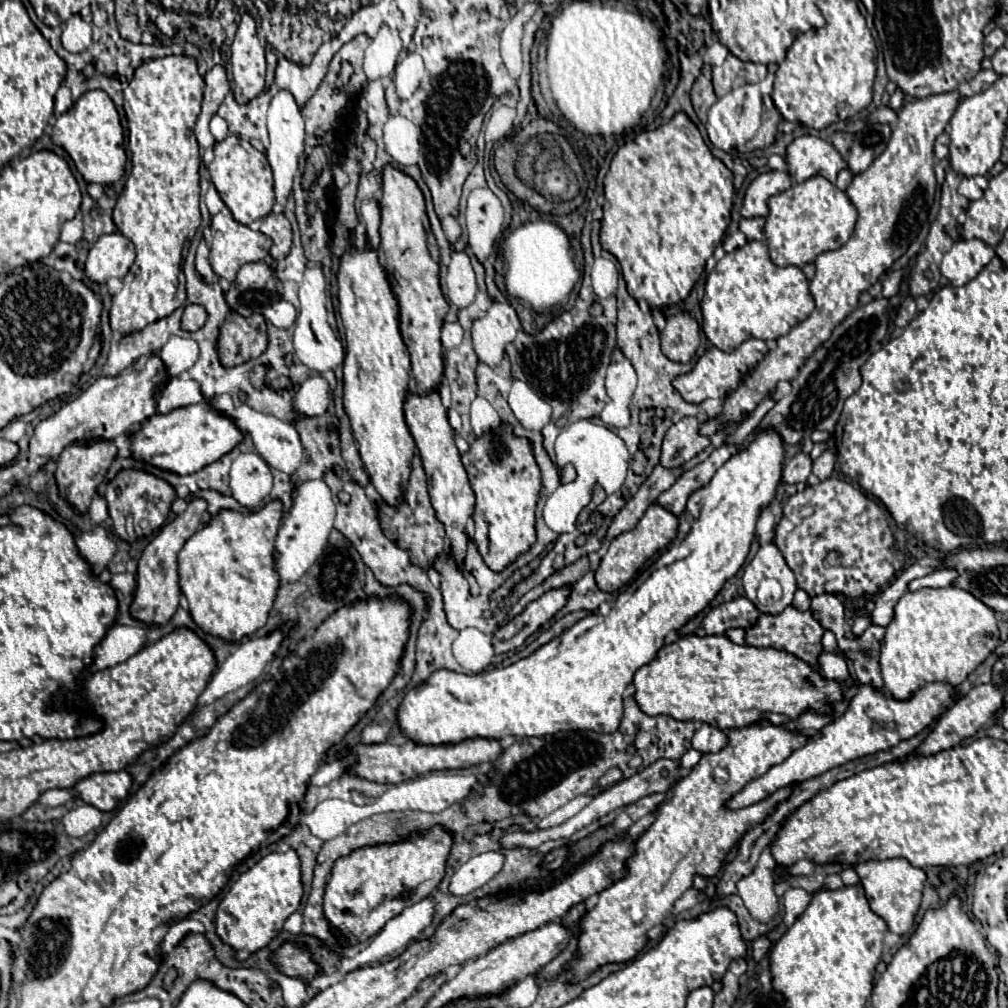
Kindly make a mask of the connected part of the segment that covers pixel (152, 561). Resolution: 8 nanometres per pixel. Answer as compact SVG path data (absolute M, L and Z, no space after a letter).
M194 497L188 503L188 509L182 515L168 521L160 531L156 531L154 539L150 539L150 543L144 547L140 561L138 561L136 591L134 591L134 601L130 607L130 613L134 619L140 619L144 623L166 625L170 621L170 617L174 615L174 611L178 607L178 599L180 599L176 557L178 557L178 551L182 549L182 545L186 543L186 539L190 539L196 533L196 529L200 527L206 507L208 507L206 499Z

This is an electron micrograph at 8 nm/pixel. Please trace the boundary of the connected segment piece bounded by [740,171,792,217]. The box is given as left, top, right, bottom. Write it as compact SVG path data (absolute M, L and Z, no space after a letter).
M768 171L760 173L746 189L744 203L742 203L742 217L766 217L768 215L768 197L786 191L792 185L788 173L782 171Z

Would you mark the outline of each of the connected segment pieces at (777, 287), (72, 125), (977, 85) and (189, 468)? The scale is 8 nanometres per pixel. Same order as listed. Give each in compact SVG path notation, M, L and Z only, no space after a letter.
M748 241L744 247L726 253L708 273L700 309L702 309L702 331L706 333L710 343L730 353L750 337L766 341L766 339L778 339L786 335L794 325L804 321L814 311L814 299L808 289L808 279L800 267L792 267L792 265L778 267L772 263L764 241Z
M96 89L84 93L70 111L60 115L52 127L52 141L64 147L76 163L76 169L88 183L112 185L124 175L126 153L124 153L124 131L120 123L120 115L112 103L112 99Z
M982 69L982 71L970 81L970 87L972 87L974 93L982 93L982 91L986 91L986 87L990 87L996 79L998 79L998 75L996 75L994 71Z
M202 401L180 407L168 415L152 415L148 421L144 421L134 433L132 455L152 463L154 467L168 469L178 475L190 475L230 453L240 441L242 431L238 431L238 425L228 415L214 409L210 401Z

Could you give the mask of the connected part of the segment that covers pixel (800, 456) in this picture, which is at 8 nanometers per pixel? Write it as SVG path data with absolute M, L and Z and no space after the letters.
M796 453L786 465L782 481L784 483L802 483L808 479L810 467L812 467L812 459L806 453Z

